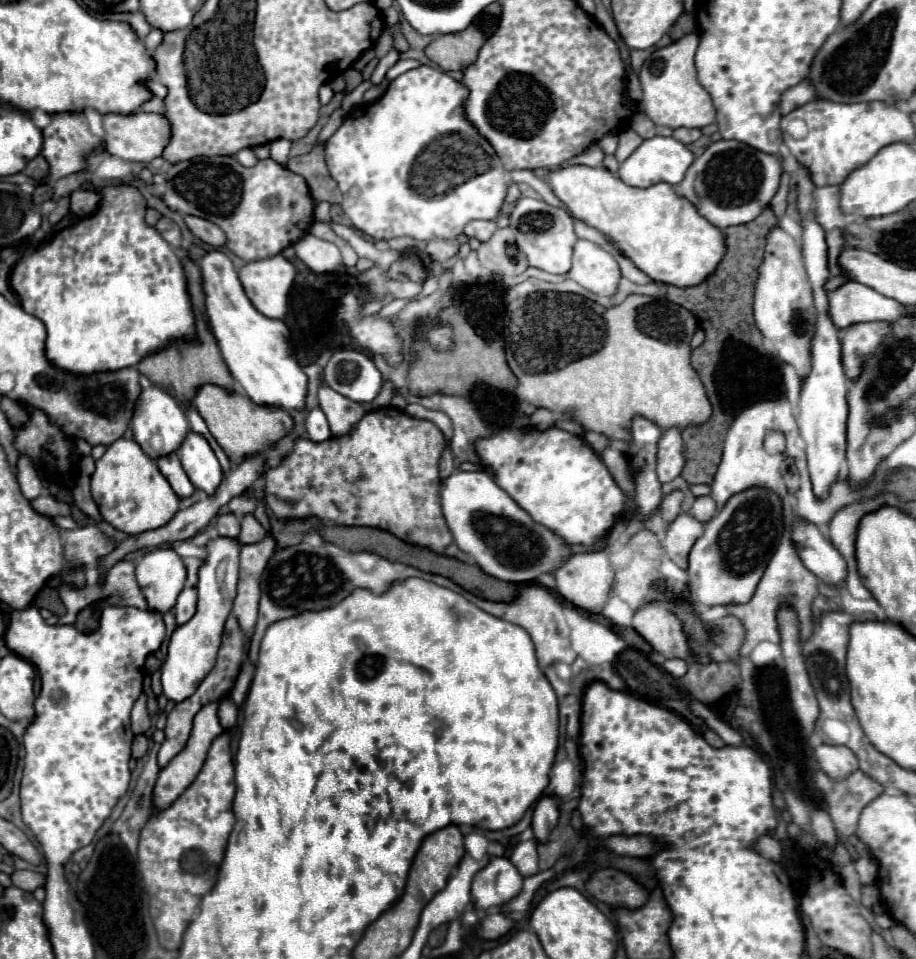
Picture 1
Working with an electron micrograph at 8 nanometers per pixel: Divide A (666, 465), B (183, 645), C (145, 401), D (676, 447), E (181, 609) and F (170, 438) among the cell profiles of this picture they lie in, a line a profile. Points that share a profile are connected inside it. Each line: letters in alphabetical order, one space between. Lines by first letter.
A D
B
C F
E

